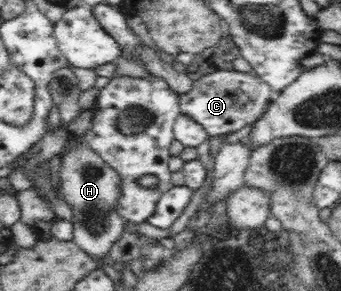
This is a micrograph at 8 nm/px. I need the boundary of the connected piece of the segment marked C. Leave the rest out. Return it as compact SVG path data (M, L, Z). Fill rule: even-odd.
M218 70L200 77L186 94L179 95L179 107L182 114L197 122L211 137L255 123L265 113L274 96L271 86L256 74Z

